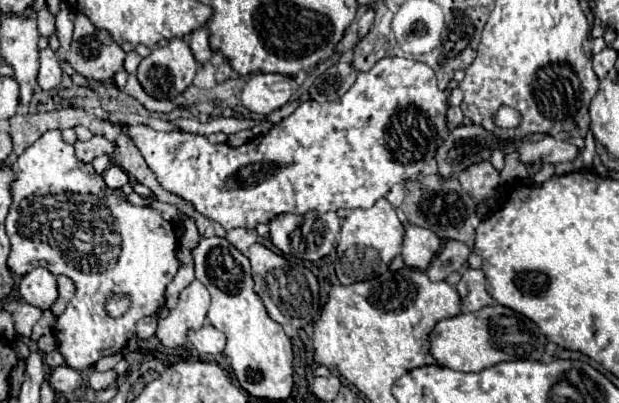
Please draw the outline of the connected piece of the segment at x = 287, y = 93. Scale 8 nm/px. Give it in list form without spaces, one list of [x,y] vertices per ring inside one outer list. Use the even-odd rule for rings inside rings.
[[[257,72],[249,76],[243,88],[241,102],[251,112],[267,116],[273,110],[279,110],[281,106],[285,106],[295,92],[297,92],[295,76]]]

